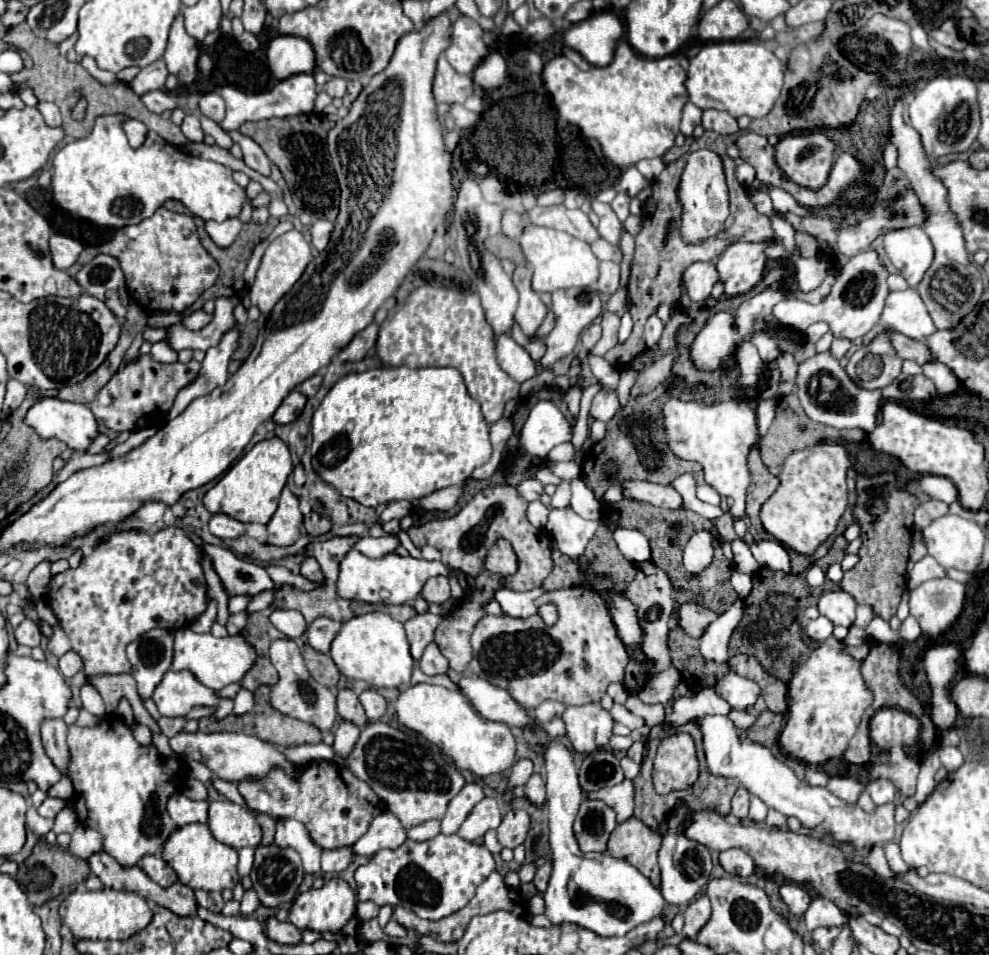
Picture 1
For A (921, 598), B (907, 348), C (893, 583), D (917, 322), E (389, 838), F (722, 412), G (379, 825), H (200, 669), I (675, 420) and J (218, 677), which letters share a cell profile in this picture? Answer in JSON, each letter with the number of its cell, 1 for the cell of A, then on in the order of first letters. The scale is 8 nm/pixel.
{"A":1,"B":2,"C":3,"D":4,"E":5,"F":6,"G":5,"H":7,"I":6,"J":7}

